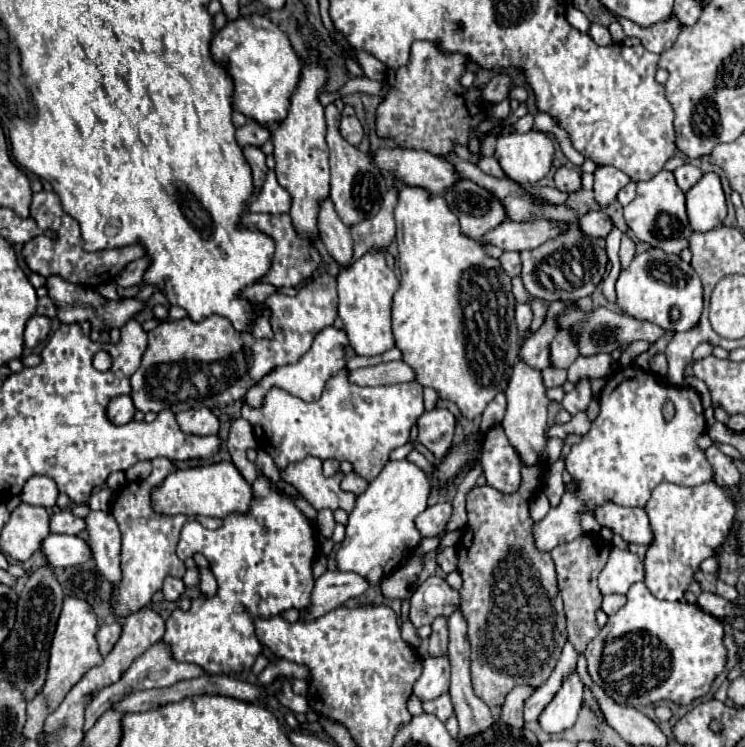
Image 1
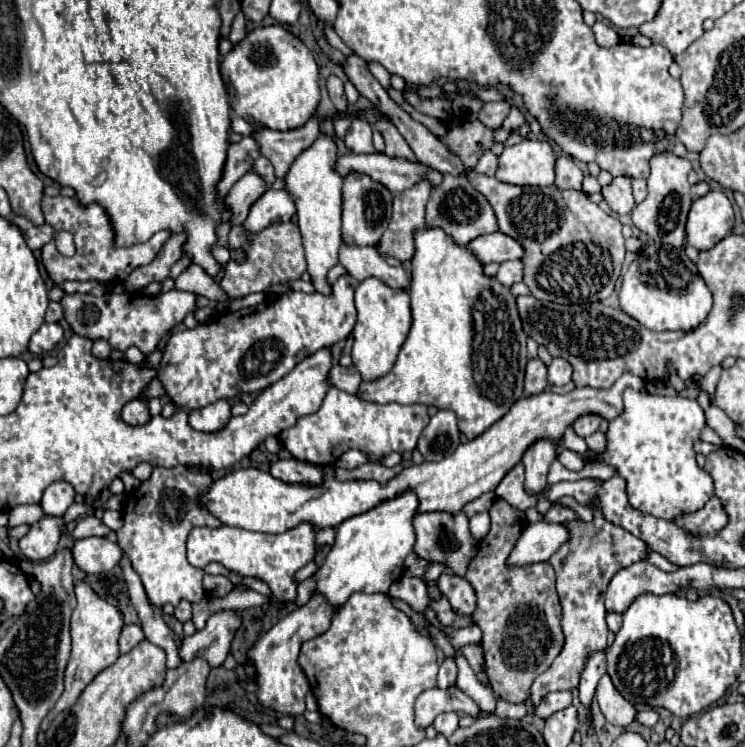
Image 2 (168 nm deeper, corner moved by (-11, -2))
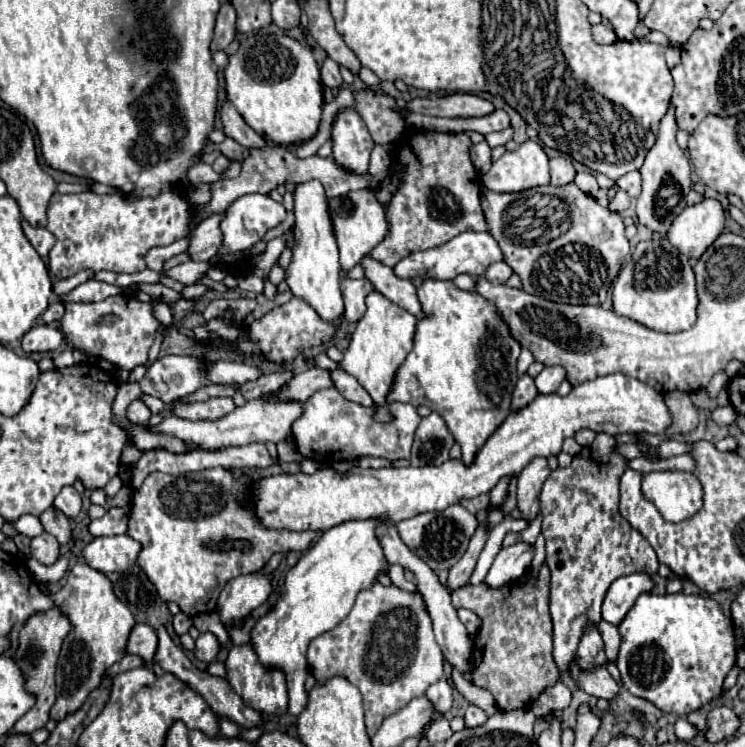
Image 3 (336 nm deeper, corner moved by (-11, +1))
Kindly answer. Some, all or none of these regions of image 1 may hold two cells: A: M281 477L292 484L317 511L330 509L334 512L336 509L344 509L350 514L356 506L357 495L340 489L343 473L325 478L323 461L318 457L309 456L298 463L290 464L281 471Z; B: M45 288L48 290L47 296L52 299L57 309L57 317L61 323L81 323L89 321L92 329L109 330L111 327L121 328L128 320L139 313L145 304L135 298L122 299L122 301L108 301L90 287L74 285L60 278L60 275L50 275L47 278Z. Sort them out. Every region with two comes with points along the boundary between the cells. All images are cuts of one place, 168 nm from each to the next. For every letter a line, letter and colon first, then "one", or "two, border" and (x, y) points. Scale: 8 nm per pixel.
A: one
B: one

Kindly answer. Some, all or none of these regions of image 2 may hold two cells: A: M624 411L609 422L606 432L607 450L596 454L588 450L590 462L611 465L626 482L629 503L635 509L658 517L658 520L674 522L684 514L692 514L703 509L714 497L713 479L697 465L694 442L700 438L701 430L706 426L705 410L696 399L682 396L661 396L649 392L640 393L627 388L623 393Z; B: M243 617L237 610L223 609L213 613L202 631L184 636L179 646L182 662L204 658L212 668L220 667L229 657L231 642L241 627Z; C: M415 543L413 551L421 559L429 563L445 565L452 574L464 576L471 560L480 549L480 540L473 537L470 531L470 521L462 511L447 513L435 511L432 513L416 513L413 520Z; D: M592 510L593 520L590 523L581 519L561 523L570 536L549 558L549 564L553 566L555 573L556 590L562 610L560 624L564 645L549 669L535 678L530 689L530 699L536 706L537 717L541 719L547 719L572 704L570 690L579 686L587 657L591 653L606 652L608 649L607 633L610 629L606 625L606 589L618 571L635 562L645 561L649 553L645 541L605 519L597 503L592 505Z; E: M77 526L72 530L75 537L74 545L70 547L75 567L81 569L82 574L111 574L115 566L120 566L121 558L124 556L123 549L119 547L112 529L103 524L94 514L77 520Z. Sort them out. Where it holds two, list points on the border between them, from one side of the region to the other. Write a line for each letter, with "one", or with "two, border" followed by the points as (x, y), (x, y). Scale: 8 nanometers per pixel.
A: one
B: one
C: one
D: two, border (569, 690), (556, 689), (550, 691), (536, 706)
E: two, border (112, 535), (86, 536), (75, 539)

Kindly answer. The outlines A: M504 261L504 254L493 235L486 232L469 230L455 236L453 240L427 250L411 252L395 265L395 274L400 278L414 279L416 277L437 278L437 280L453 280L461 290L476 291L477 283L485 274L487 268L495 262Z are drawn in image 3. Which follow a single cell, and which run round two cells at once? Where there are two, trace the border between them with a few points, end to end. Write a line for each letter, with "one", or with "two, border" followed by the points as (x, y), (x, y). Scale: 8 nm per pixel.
A: two, border (482, 276), (480, 274), (463, 272), (452, 279)

